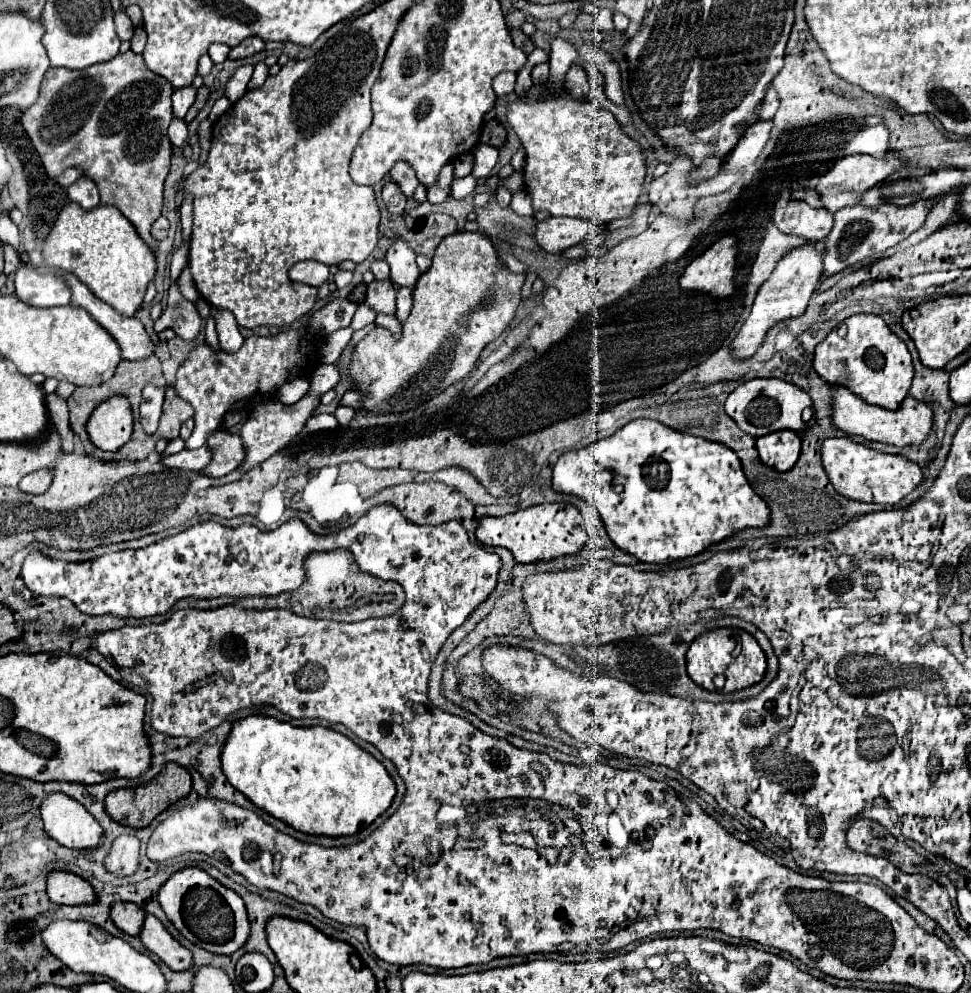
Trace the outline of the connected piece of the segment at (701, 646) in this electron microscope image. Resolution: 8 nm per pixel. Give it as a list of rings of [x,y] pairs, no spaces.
[[[718,628],[698,636],[686,654],[686,664],[688,664],[688,676],[698,686],[710,692],[714,692],[714,676],[718,674],[726,678],[726,694],[754,686],[766,674],[766,656],[762,648],[754,640],[754,636],[736,628]]]

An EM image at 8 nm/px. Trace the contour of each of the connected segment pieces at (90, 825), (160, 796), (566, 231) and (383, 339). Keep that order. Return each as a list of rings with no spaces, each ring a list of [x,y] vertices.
[[[50,794],[42,808],[44,832],[66,848],[98,848],[102,844],[104,828],[94,816],[74,798],[66,794]]]
[[[170,762],[166,766],[166,770],[154,778],[150,784],[140,786],[140,788],[120,788],[114,790],[106,796],[106,812],[122,826],[130,826],[130,828],[146,828],[160,812],[164,812],[170,804],[186,798],[192,790],[190,784],[190,772],[186,772],[186,768]]]
[[[546,218],[542,222],[536,222],[534,228],[534,240],[538,242],[540,248],[546,252],[560,254],[566,248],[572,248],[592,236],[598,230],[596,224],[588,220],[578,220],[578,218]]]
[[[454,232],[446,236],[434,252],[432,266],[416,282],[414,304],[410,316],[402,324],[402,338],[396,340],[388,328],[376,326],[354,348],[348,376],[352,378],[352,388],[364,394],[362,412],[378,412],[378,406],[380,414],[408,412],[466,378],[486,344],[494,342],[514,318],[524,280],[524,274],[514,274],[500,264],[496,250],[486,236],[478,232]]]

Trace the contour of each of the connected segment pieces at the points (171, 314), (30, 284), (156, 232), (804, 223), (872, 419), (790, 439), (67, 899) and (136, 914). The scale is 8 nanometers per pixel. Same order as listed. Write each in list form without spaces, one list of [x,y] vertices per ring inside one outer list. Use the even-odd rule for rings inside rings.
[[[178,282],[170,284],[168,308],[164,310],[160,320],[154,322],[154,330],[162,332],[166,328],[172,328],[176,336],[180,336],[182,340],[194,342],[200,336],[202,326],[204,326],[204,320],[200,318],[196,306],[182,296]]]
[[[20,268],[14,276],[16,296],[26,304],[48,308],[48,306],[68,306],[70,286],[60,274],[40,274],[34,268]]]
[[[160,216],[154,224],[152,224],[152,238],[154,240],[164,240],[168,236],[168,220],[164,216]]]
[[[789,201],[784,208],[782,220],[776,226],[786,234],[802,236],[810,242],[824,240],[834,228],[834,214],[823,209],[814,209],[804,201]]]
[[[832,386],[832,422],[836,428],[842,428],[846,434],[858,434],[866,440],[894,444],[894,446],[918,446],[928,440],[932,424],[934,424],[934,412],[928,404],[914,400],[912,396],[906,396],[906,400],[900,404],[898,410],[888,412],[886,408],[878,408],[872,404],[866,404],[862,398],[854,396],[846,388]]]
[[[778,430],[756,440],[760,460],[778,472],[786,472],[796,464],[800,456],[800,444],[800,436],[792,430]]]
[[[50,872],[48,898],[56,904],[66,904],[66,906],[94,904],[98,900],[94,888],[72,872]]]
[[[116,902],[112,906],[110,916],[120,930],[124,930],[130,936],[138,936],[142,932],[146,910],[142,910],[134,902]]]

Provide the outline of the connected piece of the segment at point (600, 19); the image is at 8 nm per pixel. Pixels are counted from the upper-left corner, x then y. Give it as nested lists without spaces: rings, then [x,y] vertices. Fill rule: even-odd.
[[[602,8],[600,14],[596,16],[596,30],[598,32],[612,32],[614,24],[612,24],[612,10]]]

